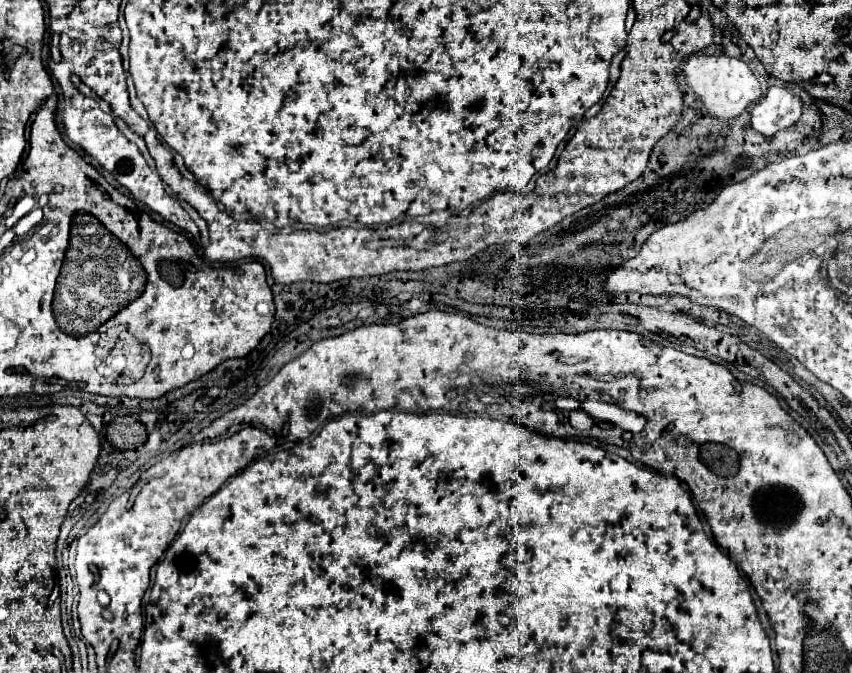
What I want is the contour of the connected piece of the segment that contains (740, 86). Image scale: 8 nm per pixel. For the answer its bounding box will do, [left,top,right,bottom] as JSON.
[683,55,763,121]

